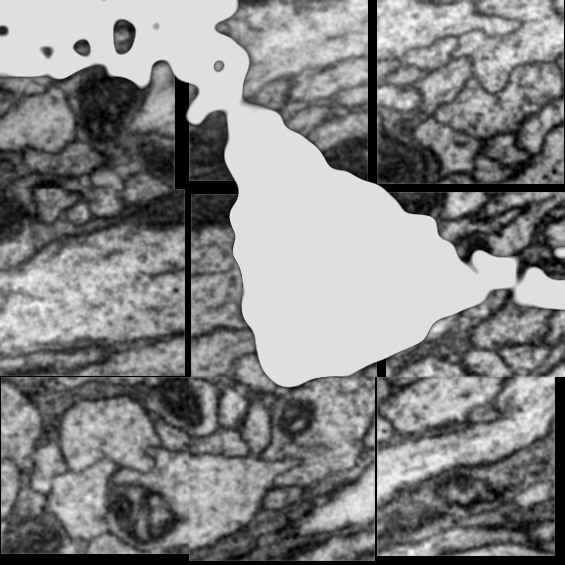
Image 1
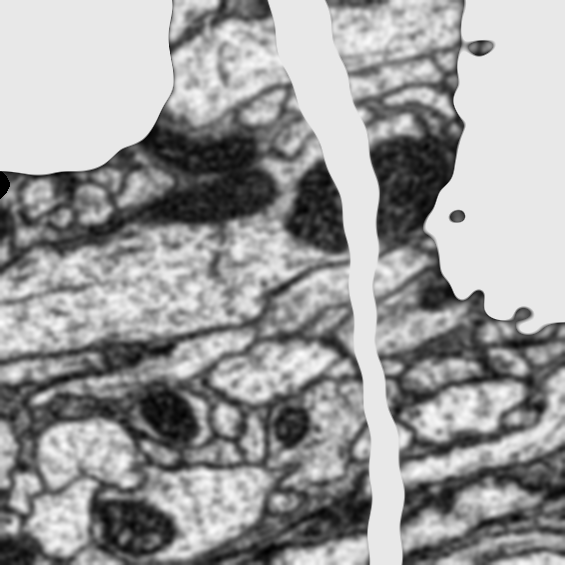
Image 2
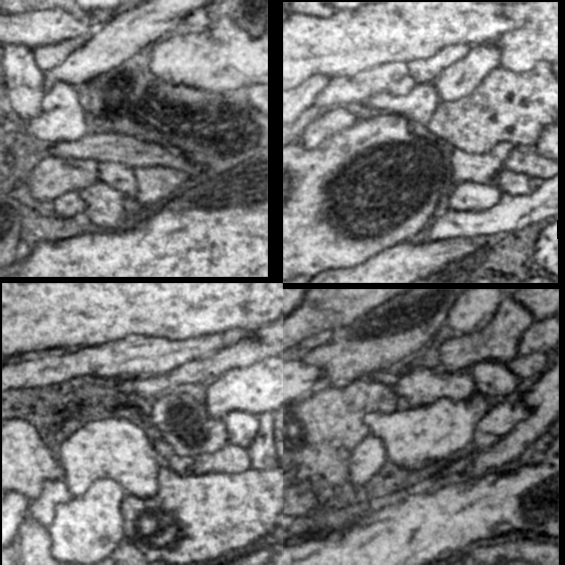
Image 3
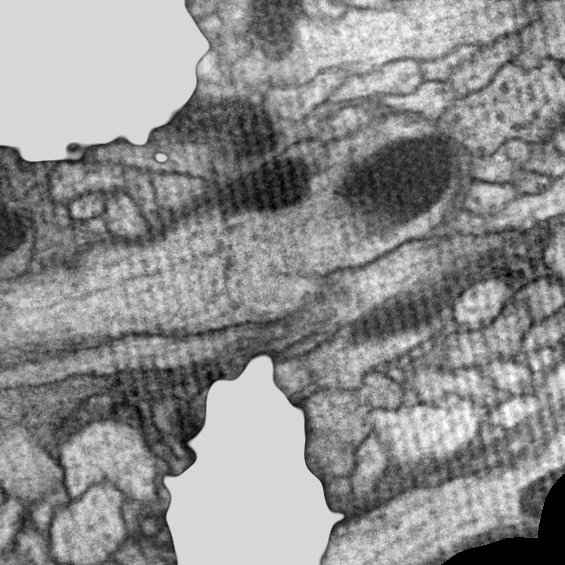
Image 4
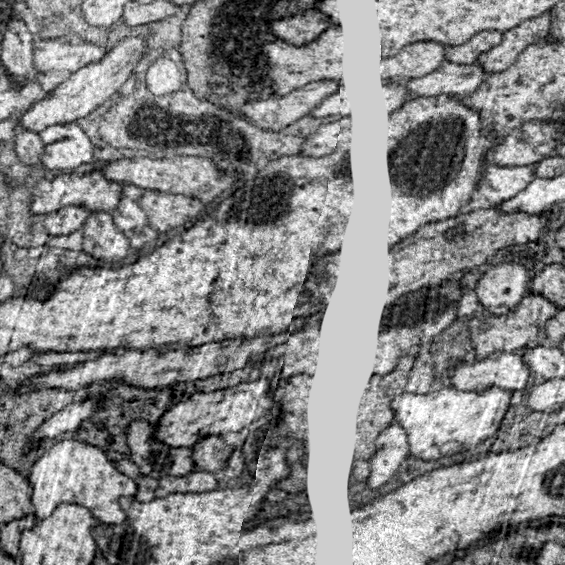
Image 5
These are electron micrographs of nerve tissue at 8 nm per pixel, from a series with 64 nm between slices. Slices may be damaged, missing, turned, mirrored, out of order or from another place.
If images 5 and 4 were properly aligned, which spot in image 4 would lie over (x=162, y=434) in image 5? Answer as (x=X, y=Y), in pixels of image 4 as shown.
(x=193, y=417)

